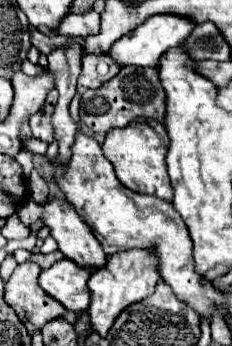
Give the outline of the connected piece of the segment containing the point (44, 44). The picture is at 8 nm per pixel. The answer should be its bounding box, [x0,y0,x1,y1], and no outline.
[30,27,66,55]

